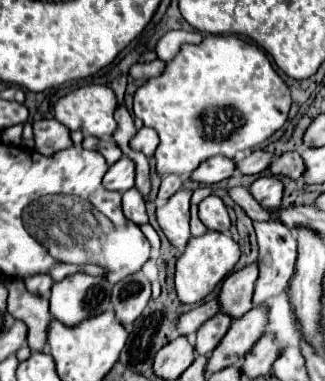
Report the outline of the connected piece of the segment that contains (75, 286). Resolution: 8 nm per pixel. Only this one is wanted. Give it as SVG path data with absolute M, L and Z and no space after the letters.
M84 272L72 274L66 280L54 282L50 294L50 312L60 322L74 326L90 316L110 308L112 284L104 276Z

